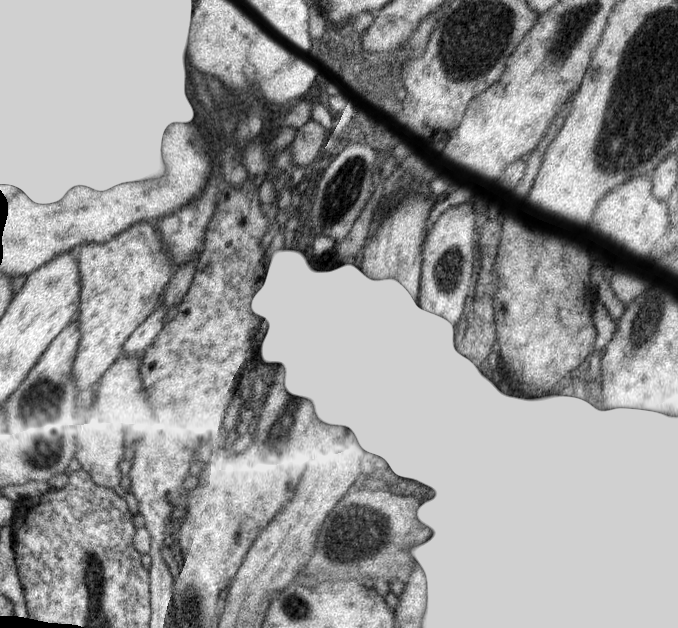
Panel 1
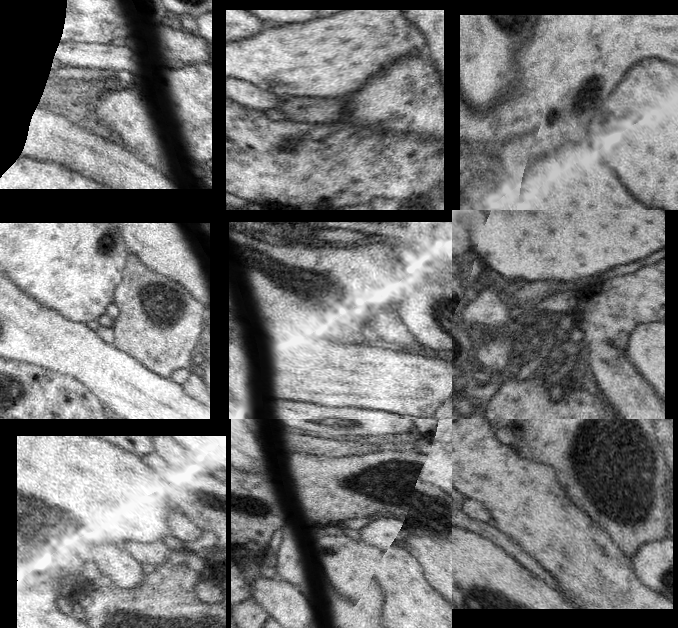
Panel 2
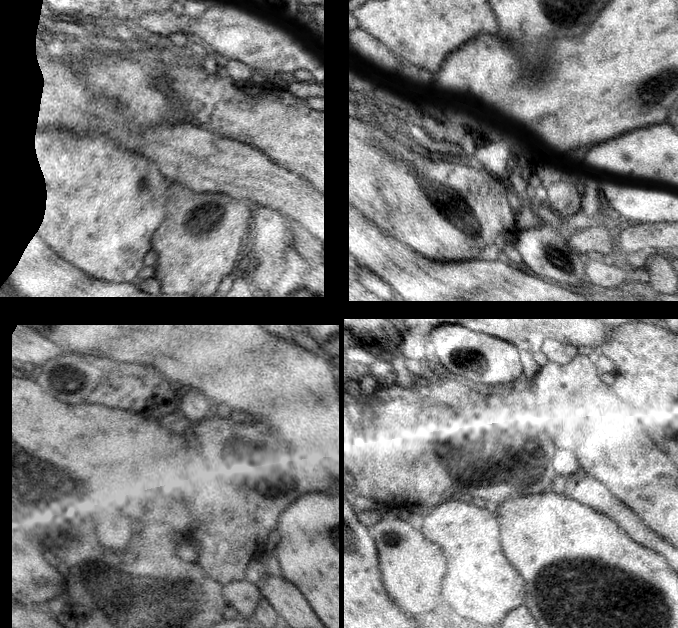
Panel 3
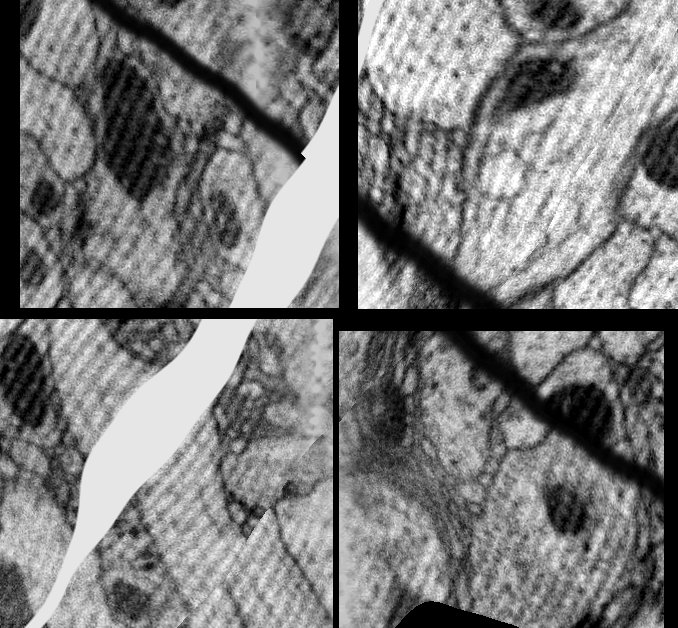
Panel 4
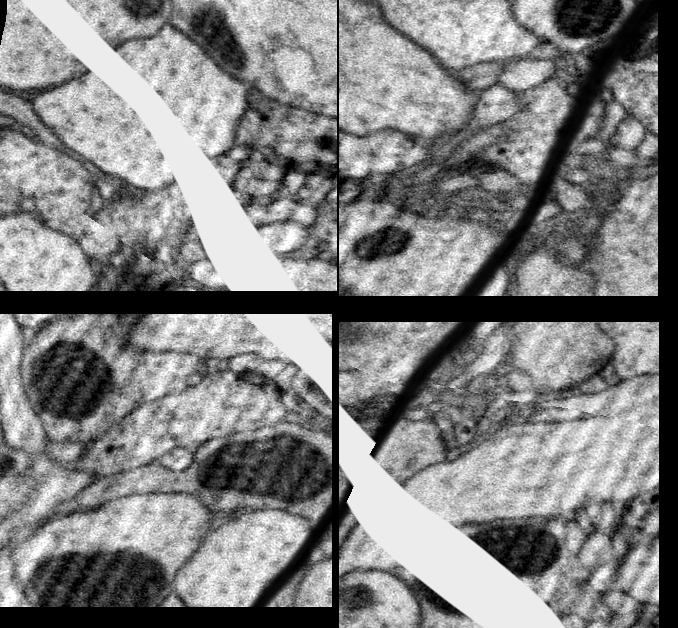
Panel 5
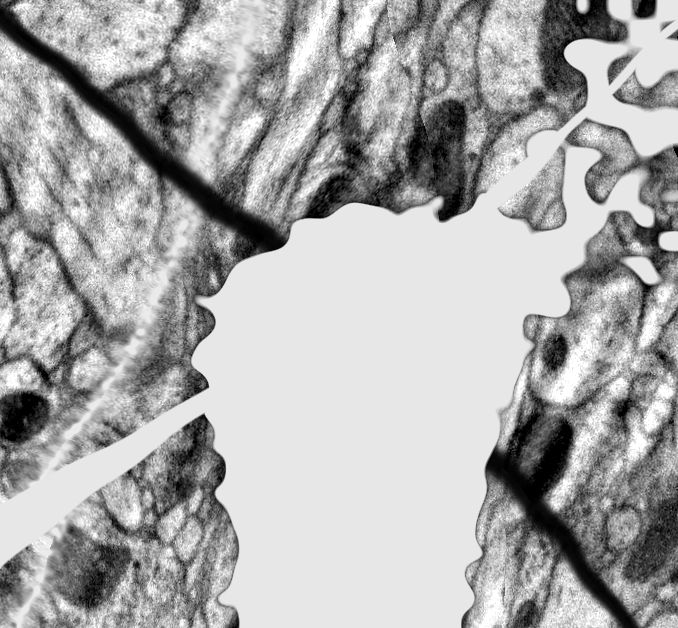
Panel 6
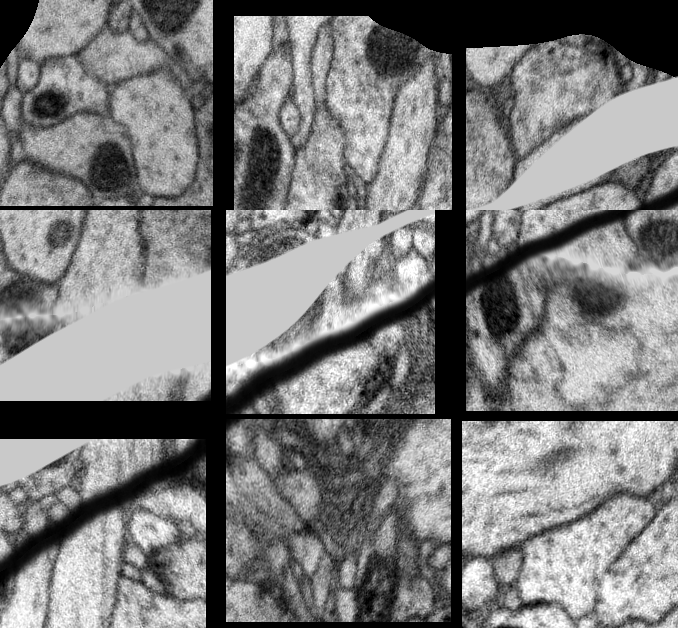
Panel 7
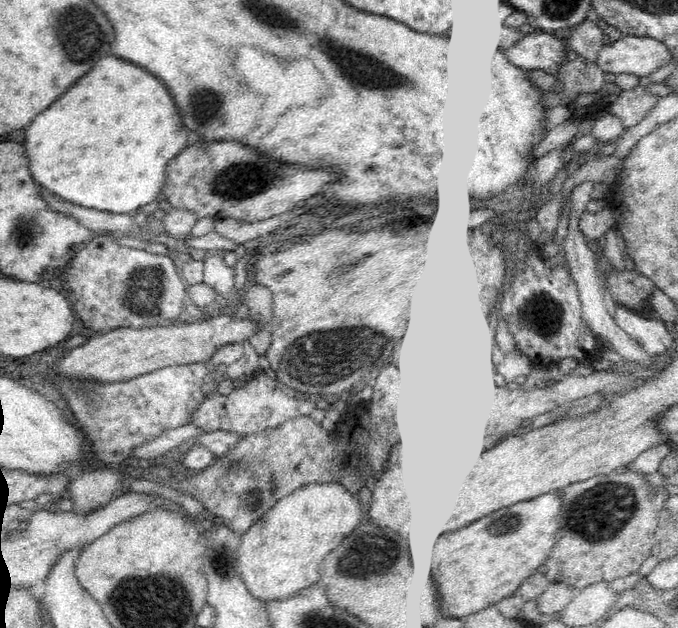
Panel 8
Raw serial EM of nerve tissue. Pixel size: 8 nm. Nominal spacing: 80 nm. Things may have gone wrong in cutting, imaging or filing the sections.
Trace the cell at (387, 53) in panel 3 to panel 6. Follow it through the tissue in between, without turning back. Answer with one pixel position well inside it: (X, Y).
(83, 370)

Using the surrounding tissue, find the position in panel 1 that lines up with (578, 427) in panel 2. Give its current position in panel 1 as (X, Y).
(446, 76)

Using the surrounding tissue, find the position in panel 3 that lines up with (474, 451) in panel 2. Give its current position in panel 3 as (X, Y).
(586, 392)

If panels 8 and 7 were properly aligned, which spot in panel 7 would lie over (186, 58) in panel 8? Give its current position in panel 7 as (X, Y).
(638, 309)

